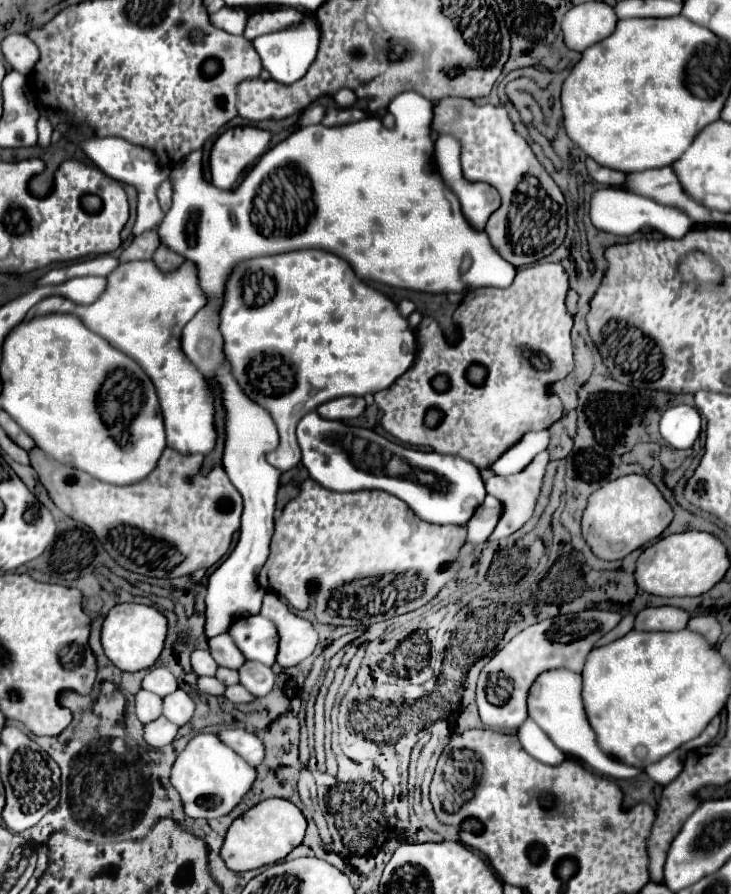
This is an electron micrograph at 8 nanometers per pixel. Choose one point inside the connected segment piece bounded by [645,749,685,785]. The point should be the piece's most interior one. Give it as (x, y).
(663, 772)

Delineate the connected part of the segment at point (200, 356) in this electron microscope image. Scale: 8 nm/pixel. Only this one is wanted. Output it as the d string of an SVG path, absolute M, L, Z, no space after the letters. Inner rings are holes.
M207 303L183 329L181 339L187 359L205 375L211 377L223 361L223 337L219 333L219 313L215 303Z

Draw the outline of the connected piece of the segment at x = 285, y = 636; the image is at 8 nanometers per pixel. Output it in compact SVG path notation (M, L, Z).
M275 593L265 595L261 615L271 619L277 625L279 639L281 639L277 663L281 667L293 667L315 651L317 631L313 629L313 625L309 621L293 615Z

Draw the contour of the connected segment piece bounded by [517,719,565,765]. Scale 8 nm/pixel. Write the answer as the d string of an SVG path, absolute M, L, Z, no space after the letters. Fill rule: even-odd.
M527 719L519 727L517 735L519 735L519 741L521 741L523 749L531 757L537 757L537 761L541 761L545 765L559 765L559 763L565 761L565 753L531 719Z

